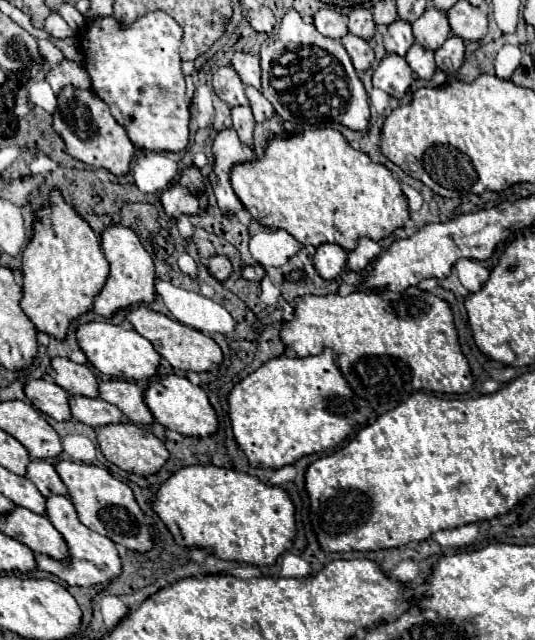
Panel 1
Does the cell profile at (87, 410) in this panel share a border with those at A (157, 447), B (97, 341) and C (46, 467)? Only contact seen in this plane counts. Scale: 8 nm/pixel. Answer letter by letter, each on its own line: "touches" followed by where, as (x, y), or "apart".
A: touches (109, 423)
B: apart
C: apart

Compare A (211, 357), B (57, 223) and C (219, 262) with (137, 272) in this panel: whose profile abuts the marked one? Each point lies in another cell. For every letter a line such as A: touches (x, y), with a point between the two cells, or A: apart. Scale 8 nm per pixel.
A: touches (136, 305)
B: touches (108, 270)
C: apart

